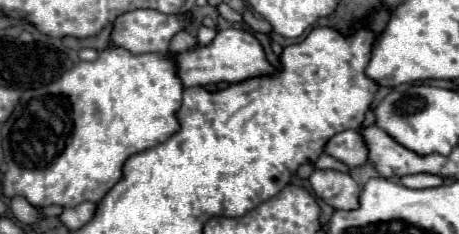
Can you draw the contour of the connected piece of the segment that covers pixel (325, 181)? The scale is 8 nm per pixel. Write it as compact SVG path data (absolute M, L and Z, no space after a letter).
M315 169L309 175L309 183L319 199L323 199L333 209L351 211L359 207L361 187L351 179L349 173L341 171L321 171Z

